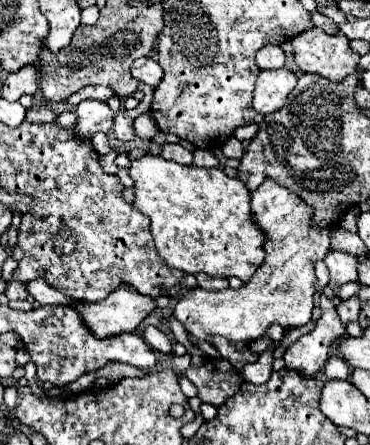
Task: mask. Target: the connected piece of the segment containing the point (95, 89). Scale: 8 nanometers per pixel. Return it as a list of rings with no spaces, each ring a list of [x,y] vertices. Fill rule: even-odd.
[[[86,86],[84,90],[78,90],[76,94],[72,94],[68,98],[68,104],[72,106],[78,106],[82,100],[88,100],[88,98],[96,98],[96,100],[108,100],[110,96],[114,96],[114,90],[112,88],[104,88],[104,86]]]

